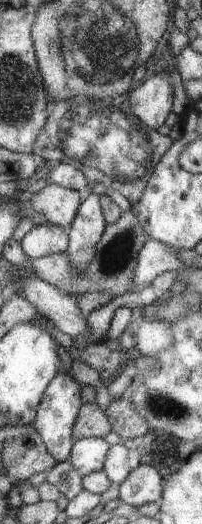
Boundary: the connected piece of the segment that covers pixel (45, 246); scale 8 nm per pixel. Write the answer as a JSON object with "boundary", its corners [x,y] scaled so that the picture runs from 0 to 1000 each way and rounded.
{"boundary":[[[243,424],[173,429],[99,462],[99,471],[124,485],[163,494],[193,494],[257,483],[322,483],[332,469],[332,435]]]}

